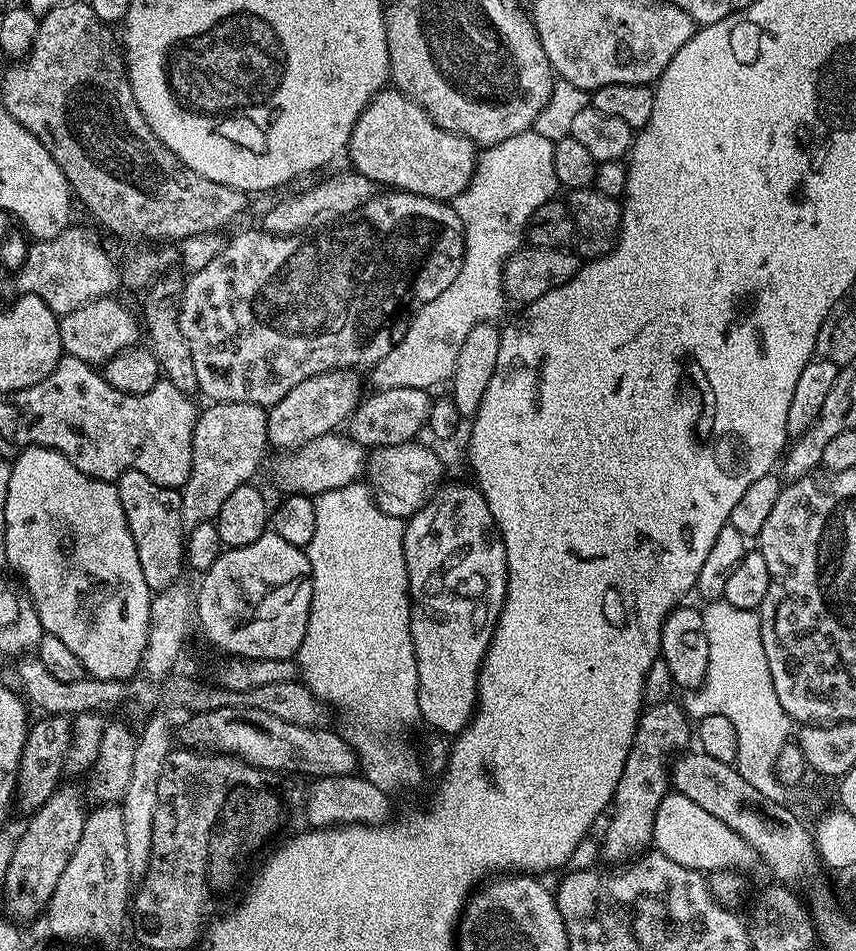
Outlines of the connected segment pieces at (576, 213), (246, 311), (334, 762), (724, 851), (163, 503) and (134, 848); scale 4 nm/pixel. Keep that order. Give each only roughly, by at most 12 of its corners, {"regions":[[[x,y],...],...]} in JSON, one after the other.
{"regions":[[[574,188],[574,249],[524,246],[502,265],[516,306],[574,278],[581,258],[611,252],[621,201]],[[388,190],[240,232],[180,295],[199,395],[270,409],[371,370],[462,270]],[[215,708],[178,728],[181,745],[267,772],[351,776],[339,731],[266,710]],[[675,790],[655,851],[701,874],[743,870],[756,851]],[[137,468],[115,485],[153,593],[181,579],[181,493]],[[164,716],[138,732],[119,801],[130,874],[143,878],[154,842],[158,778],[174,748]]]}

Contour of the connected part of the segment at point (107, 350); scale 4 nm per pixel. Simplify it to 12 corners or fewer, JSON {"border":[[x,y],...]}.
{"border":[[111,295],[59,317],[60,347],[103,366],[141,339],[142,326]]}

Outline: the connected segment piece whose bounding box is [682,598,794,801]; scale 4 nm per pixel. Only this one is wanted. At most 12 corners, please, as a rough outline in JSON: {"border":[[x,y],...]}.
{"border":[[703,605],[710,666],[682,707],[738,730],[735,767],[783,801],[794,732],[774,694],[760,617]]}

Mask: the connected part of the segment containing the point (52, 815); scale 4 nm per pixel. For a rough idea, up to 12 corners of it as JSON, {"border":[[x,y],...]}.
{"border":[[64,782],[27,817],[2,885],[7,915],[47,909],[82,838]]}

